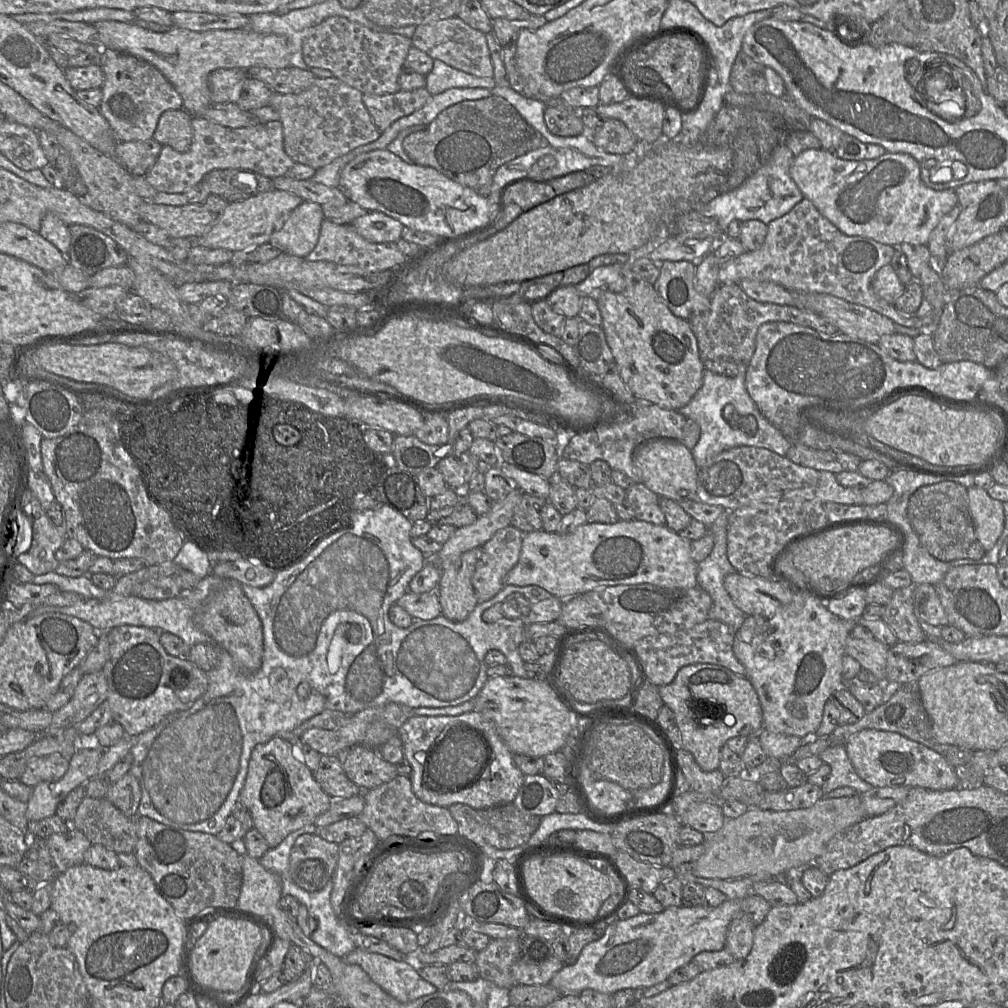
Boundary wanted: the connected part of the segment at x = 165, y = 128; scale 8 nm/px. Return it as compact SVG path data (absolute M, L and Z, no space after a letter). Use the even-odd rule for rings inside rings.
M183 108L164 111L157 122L153 139L177 152L188 150L193 138L192 116Z

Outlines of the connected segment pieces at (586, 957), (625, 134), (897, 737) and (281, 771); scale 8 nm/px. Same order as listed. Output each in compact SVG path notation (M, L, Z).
M726 899L720 905L706 908L701 905L664 908L660 913L643 913L625 920L616 920L604 931L603 936L582 949L574 964L565 964L550 980L550 985L563 994L579 994L585 989L613 994L622 989L650 987L665 980L677 969L692 962L701 952L719 951L725 948L731 921L743 914L741 899Z
M607 119L597 129L588 131L594 145L611 154L627 154L638 141L627 126L617 119Z
M863 729L845 743L847 755L857 775L873 787L922 787L929 790L958 788L958 769L940 754L896 732Z
M279 736L253 748L239 801L249 811L253 828L263 835L270 848L279 845L293 831L313 824L331 804L331 798L296 752L295 743Z

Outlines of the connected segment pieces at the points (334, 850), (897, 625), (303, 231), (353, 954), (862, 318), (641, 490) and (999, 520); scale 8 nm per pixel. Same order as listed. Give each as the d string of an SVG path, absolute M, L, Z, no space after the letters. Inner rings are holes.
M302 834L294 842L289 862L289 874L300 888L315 892L321 890L332 878L338 861L338 844L328 842L317 834Z
M913 586L893 591L891 599L884 605L881 619L892 629L898 641L919 643L927 639L914 614Z
M303 201L288 214L283 226L272 233L269 243L283 254L305 257L317 244L323 219L324 215L321 205L310 201Z
M357 948L340 958L344 963L360 966L375 984L401 1003L409 1003L438 991L421 978L417 965L411 959L394 960Z
M804 291L791 292L795 299L794 306L829 319L837 326L841 333L862 339L872 344L877 344L883 335L893 334L896 332L895 323L891 319L863 305L851 303L844 299L824 293Z
M633 483L626 490L626 500L633 508L636 520L665 525L665 516L659 506L659 496L643 483Z
M975 485L967 488L967 494L976 536L988 552L994 547L1004 529L1003 502L992 498L987 490Z

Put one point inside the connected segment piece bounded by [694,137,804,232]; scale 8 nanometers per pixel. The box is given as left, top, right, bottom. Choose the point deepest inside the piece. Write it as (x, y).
(770, 192)

